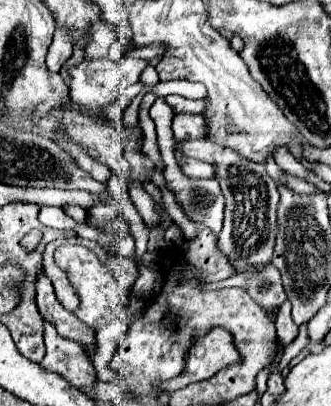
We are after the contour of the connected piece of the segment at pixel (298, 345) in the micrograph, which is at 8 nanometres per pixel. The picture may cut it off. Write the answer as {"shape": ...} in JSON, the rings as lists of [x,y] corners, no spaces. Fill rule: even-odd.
{"shape":[[[307,323],[300,325],[299,335],[296,339],[284,348],[284,354],[278,365],[279,370],[288,366],[290,360],[295,358],[304,348],[309,344],[309,338],[307,334]]]}

